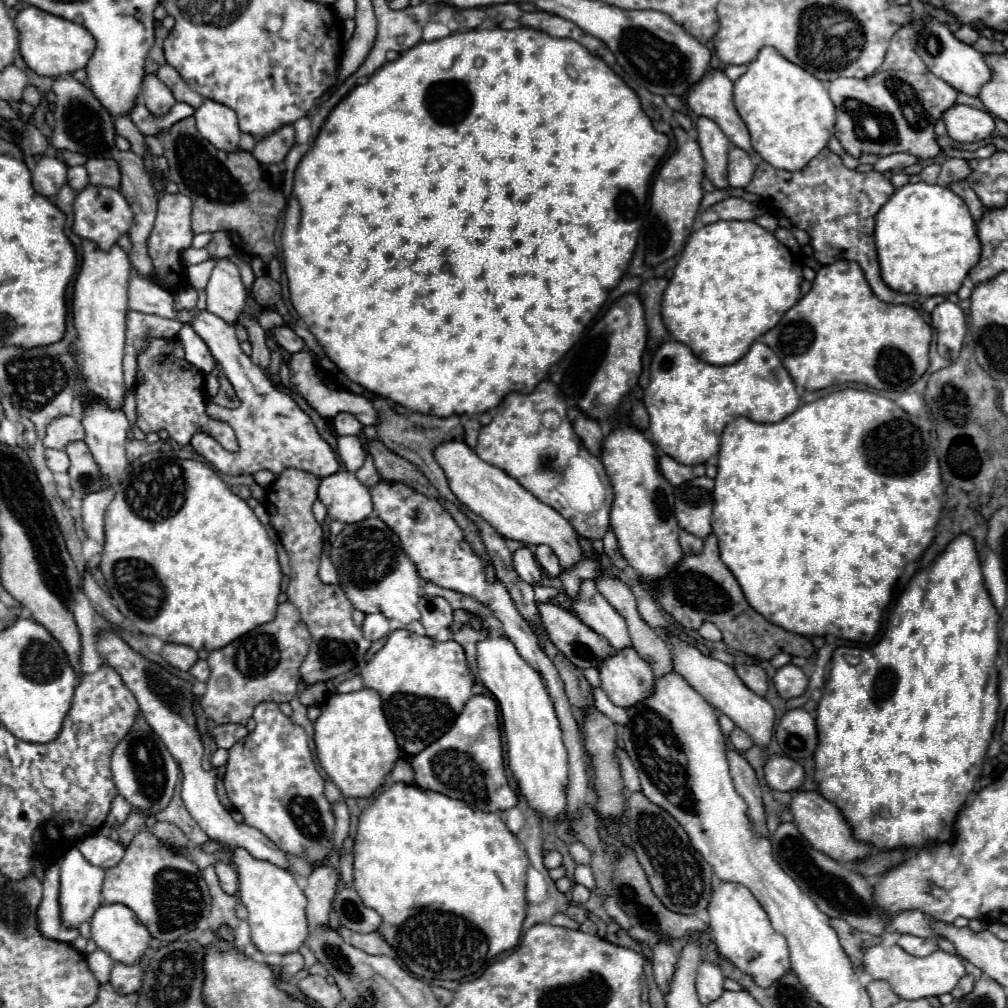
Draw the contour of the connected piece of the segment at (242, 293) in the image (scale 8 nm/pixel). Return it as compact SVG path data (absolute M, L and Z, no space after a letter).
M216 258L210 282L206 286L208 312L226 322L236 322L246 306L246 288L240 280L238 266L228 258Z

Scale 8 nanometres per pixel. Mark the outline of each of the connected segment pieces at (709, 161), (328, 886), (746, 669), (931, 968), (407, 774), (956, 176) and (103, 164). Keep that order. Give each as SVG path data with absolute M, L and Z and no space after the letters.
M698 118L696 122L698 130L698 144L704 154L706 162L706 176L712 180L716 188L728 188L726 180L726 158L730 150L730 140L724 136L720 126L710 118Z
M316 866L308 876L304 894L308 898L306 916L310 928L330 928L328 916L332 910L332 898L336 894L338 874L330 866Z
M744 664L744 666L736 666L736 672L740 676L740 680L758 696L764 696L768 690L768 680L766 680L766 672L760 666L752 666L752 664Z
M870 946L864 950L862 956L862 968L860 972L868 974L872 980L886 980L892 990L904 998L904 1000L918 1000L918 998L928 998L928 996L942 996L946 992L952 992L952 988L958 984L958 980L966 974L964 964L958 956L952 956L948 952L934 952L930 956L918 958L908 952L904 952L900 946Z
M400 758L394 766L394 770L390 772L392 782L402 782L402 784L414 784L414 770L410 766L410 762L406 758Z
M948 158L948 160L942 164L942 172L940 172L940 176L938 176L938 184L940 184L940 186L948 186L948 184L952 184L952 182L964 180L968 174L970 174L970 168L968 168L966 160Z
M88 160L84 166L88 170L92 184L110 188L120 186L120 168L114 160Z

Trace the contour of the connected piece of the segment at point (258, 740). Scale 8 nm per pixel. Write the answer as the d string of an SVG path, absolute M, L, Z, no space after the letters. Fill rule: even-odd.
M262 702L254 710L256 730L246 738L236 742L228 752L228 766L224 774L224 786L234 808L244 816L244 822L264 836L268 836L280 850L286 854L300 856L310 864L324 864L334 850L334 824L330 802L324 796L324 778L318 774L310 748L308 736L302 726L294 724L288 716L282 714L280 706L274 702Z

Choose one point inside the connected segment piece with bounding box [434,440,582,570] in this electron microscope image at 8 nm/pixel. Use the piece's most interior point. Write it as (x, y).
(488, 491)

